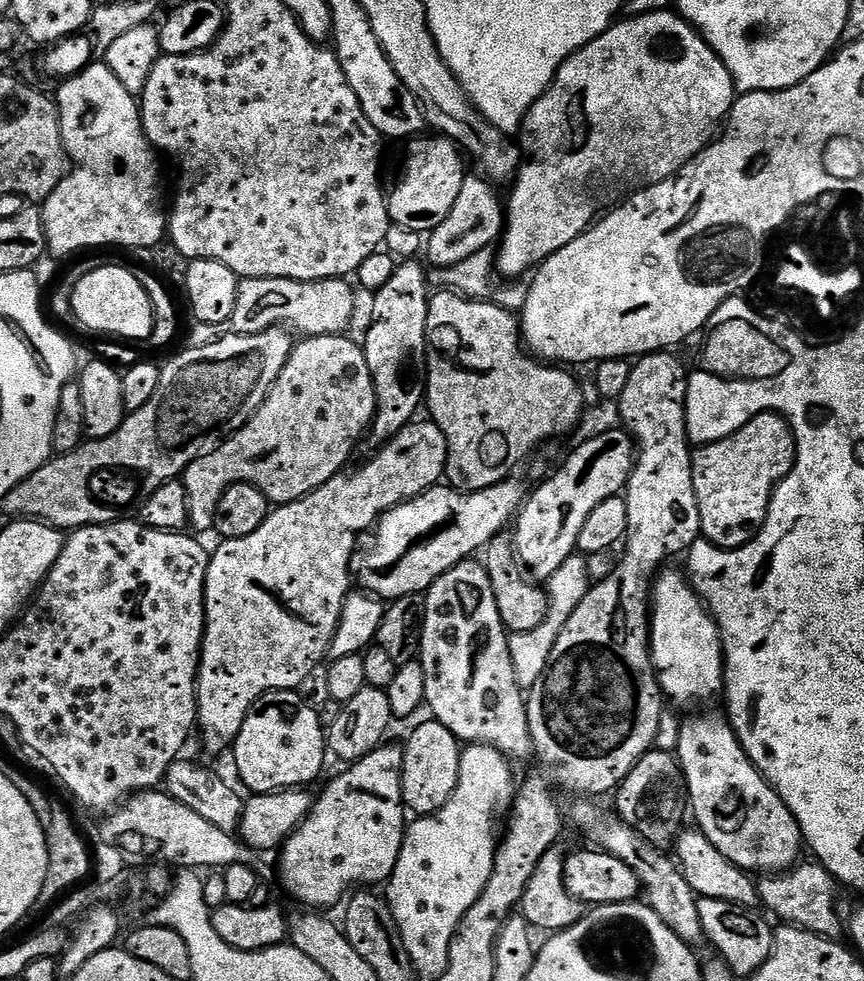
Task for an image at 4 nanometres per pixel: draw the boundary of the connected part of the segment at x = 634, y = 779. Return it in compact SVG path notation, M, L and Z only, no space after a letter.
M653 750L630 770L620 787L614 793L616 799L615 815L630 825L646 842L655 844L664 850L679 837L684 824L684 812L689 811L688 783L684 771L680 769L680 761L671 751Z

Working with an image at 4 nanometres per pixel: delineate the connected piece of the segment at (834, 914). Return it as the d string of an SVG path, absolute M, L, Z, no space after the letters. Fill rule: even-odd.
M818 862L797 863L787 872L777 872L763 877L758 884L758 900L765 904L774 915L788 926L795 926L824 936L828 940L839 941L846 932L846 924L840 921L840 896L836 893L838 882Z

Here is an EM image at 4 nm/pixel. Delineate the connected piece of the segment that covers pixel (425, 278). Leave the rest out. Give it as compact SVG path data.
M416 260L397 263L390 282L382 286L371 297L372 321L368 324L368 333L362 339L366 366L372 371L372 381L376 391L376 414L372 417L370 437L373 449L379 450L396 436L406 425L417 419L416 411L421 411L426 400L426 348L424 331L428 317L428 301L430 299L429 273L425 265Z

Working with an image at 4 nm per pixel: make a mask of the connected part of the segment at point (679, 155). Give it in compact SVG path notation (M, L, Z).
M669 10L617 19L612 27L606 29L598 38L594 38L594 42L582 46L556 71L552 85L524 115L524 123L521 124L518 133L518 147L522 153L520 171L516 173L515 181L510 188L512 197L509 200L507 197L506 200L506 223L502 228L502 239L498 244L498 255L495 257L495 267L499 275L508 276L504 278L523 277L523 272L531 273L544 263L547 256L553 256L555 252L562 250L562 246L574 242L574 238L588 231L594 220L592 211L596 208L596 199L599 198L600 192L607 190L608 183L616 184L621 180L624 184L636 184L632 186L647 186L675 176L712 143L722 121L732 111L732 105L737 99L736 84L732 80L730 70L724 65L722 58L718 58L716 51L705 42L704 37L683 16Z

